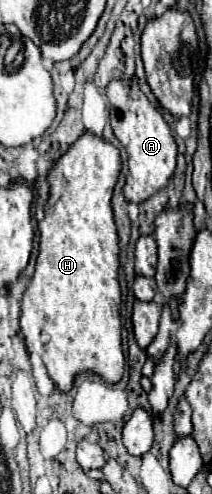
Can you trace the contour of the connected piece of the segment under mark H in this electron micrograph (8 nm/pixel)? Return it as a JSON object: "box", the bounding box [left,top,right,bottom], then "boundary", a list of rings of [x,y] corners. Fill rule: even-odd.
{"box":[20,134,124,392],"boundary":[[[82,134],[74,144],[72,148],[58,158],[58,162],[54,164],[48,180],[50,180],[50,198],[48,198],[48,204],[44,208],[44,218],[40,220],[38,224],[38,230],[40,230],[40,254],[36,258],[36,270],[34,270],[34,276],[30,278],[30,284],[22,296],[22,302],[20,302],[20,336],[24,338],[24,344],[26,344],[26,350],[30,354],[38,354],[48,370],[48,376],[52,378],[54,386],[60,390],[60,392],[68,392],[74,384],[74,378],[78,374],[84,374],[84,372],[90,372],[90,374],[96,374],[100,378],[104,378],[106,382],[110,384],[116,384],[122,380],[124,376],[124,354],[122,354],[122,340],[121,340],[121,321],[120,321],[120,284],[118,284],[118,232],[116,232],[116,224],[114,224],[114,214],[112,214],[112,206],[110,206],[110,198],[112,198],[112,190],[116,186],[116,180],[118,180],[118,174],[120,174],[120,154],[118,154],[118,148],[114,148],[112,144],[104,142],[102,138],[96,138],[96,136],[90,136],[90,134]]]}

